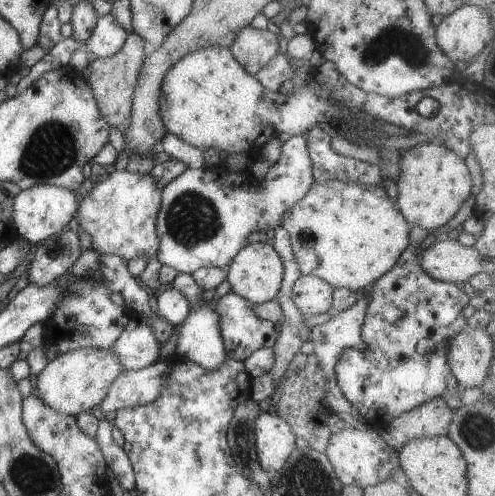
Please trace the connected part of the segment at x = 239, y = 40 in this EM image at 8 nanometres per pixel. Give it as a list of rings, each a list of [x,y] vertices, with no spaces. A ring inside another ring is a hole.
[[[250,24],[240,30],[229,49],[245,71],[255,76],[283,51],[283,40],[274,27],[262,31]]]

